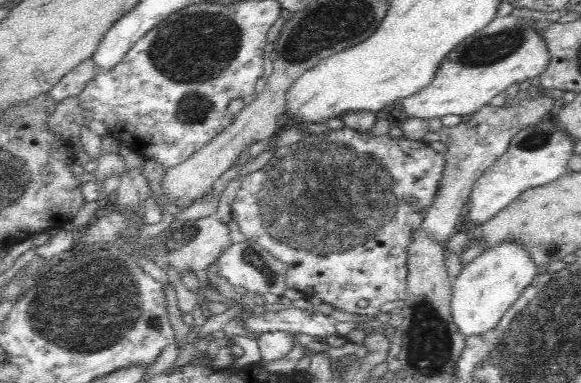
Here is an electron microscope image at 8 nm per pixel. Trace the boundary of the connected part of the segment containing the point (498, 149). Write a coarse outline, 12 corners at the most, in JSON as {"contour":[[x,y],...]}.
{"contour":[[519,88],[443,126],[446,167],[422,223],[444,245],[475,181],[555,98]]}

